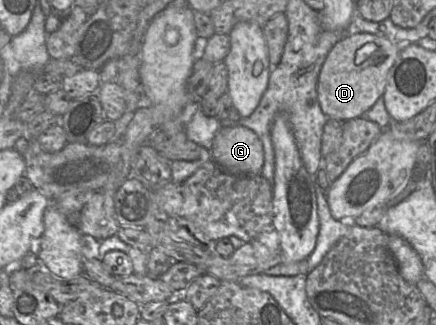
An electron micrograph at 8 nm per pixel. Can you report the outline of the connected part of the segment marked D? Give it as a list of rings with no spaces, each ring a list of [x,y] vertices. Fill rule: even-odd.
[[[370,33],[345,34],[328,53],[319,74],[317,93],[323,113],[341,122],[362,117],[383,96],[389,71],[400,49],[385,37]]]

